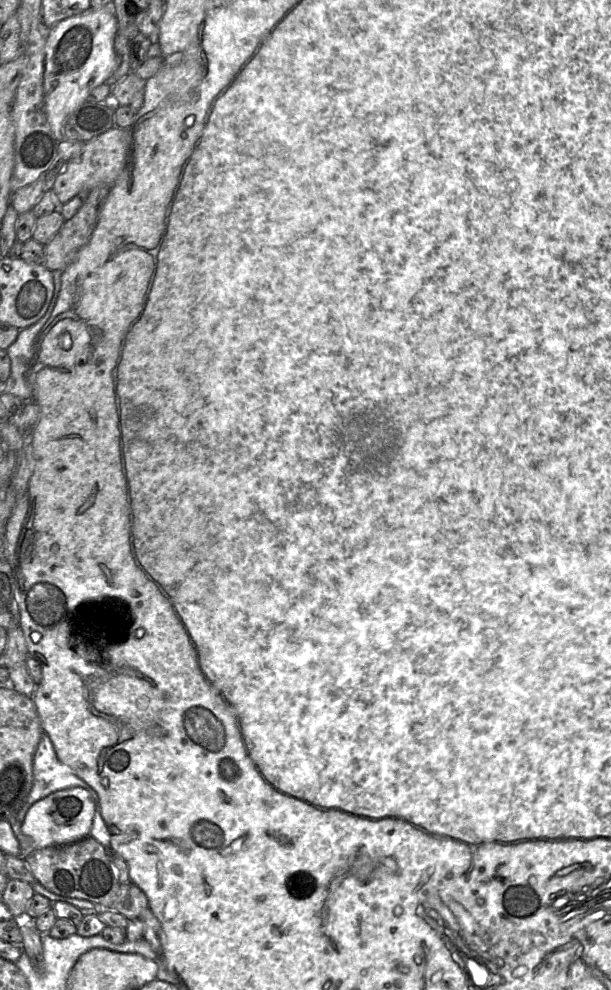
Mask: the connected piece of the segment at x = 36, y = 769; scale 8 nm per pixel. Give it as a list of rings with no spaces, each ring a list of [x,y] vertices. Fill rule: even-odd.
[[[45,733],[42,734],[39,744],[37,746],[37,749],[35,751],[32,769],[33,769],[33,784],[32,784],[30,793],[29,793],[26,801],[20,808],[19,812],[17,813],[17,815],[10,817],[8,820],[11,825],[12,831],[15,834],[15,836],[19,842],[19,845],[20,845],[19,857],[22,857],[24,859],[27,856],[29,856],[35,849],[34,849],[32,840],[22,833],[21,824],[22,824],[23,820],[25,819],[25,816],[26,816],[29,808],[35,802],[37,802],[38,800],[40,800],[58,790],[72,788],[72,787],[81,787],[89,792],[89,794],[91,795],[91,798],[94,802],[94,805],[97,805],[97,802],[100,803],[96,791],[90,785],[88,785],[85,781],[83,781],[82,779],[77,777],[68,766],[66,766],[65,764],[63,764],[62,762],[59,761],[59,759],[56,755],[55,749],[53,747],[53,744],[52,744],[49,736]]]

